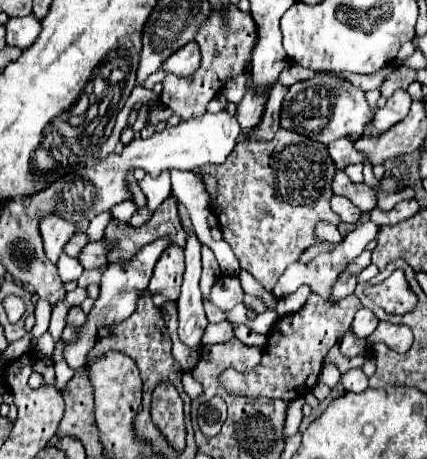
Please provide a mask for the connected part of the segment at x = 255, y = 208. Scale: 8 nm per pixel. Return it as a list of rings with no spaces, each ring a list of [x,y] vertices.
[[[281,128],[273,140],[251,144],[251,152],[247,152],[247,144],[239,142],[223,164],[207,164],[193,170],[193,174],[217,178],[219,194],[211,208],[217,214],[223,240],[237,254],[241,268],[269,292],[273,292],[285,268],[297,262],[309,246],[317,244],[313,232],[317,222],[341,224],[339,216],[329,208],[335,166],[327,156],[327,146],[297,132]]]

